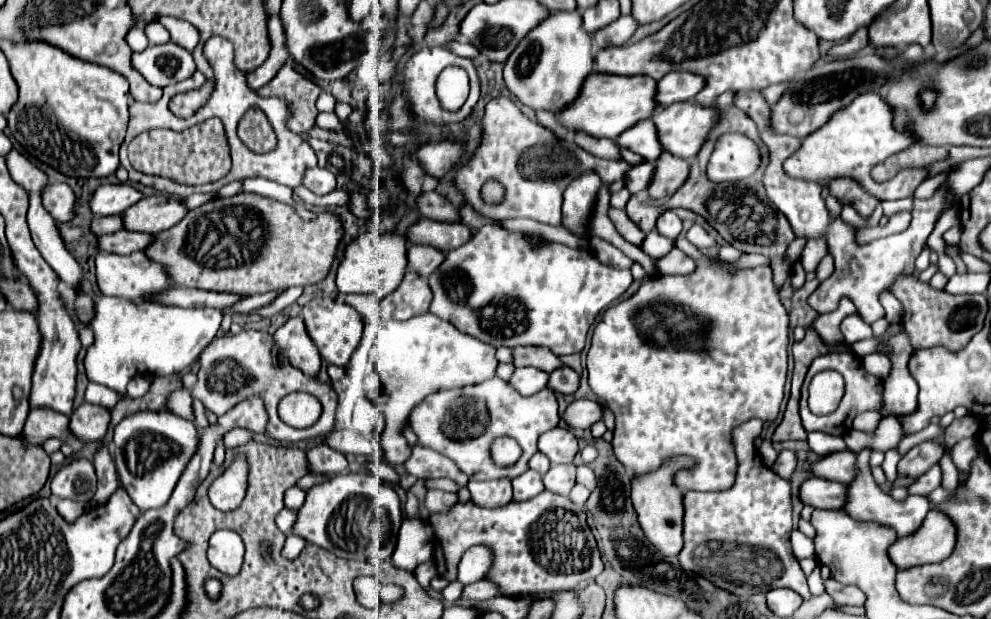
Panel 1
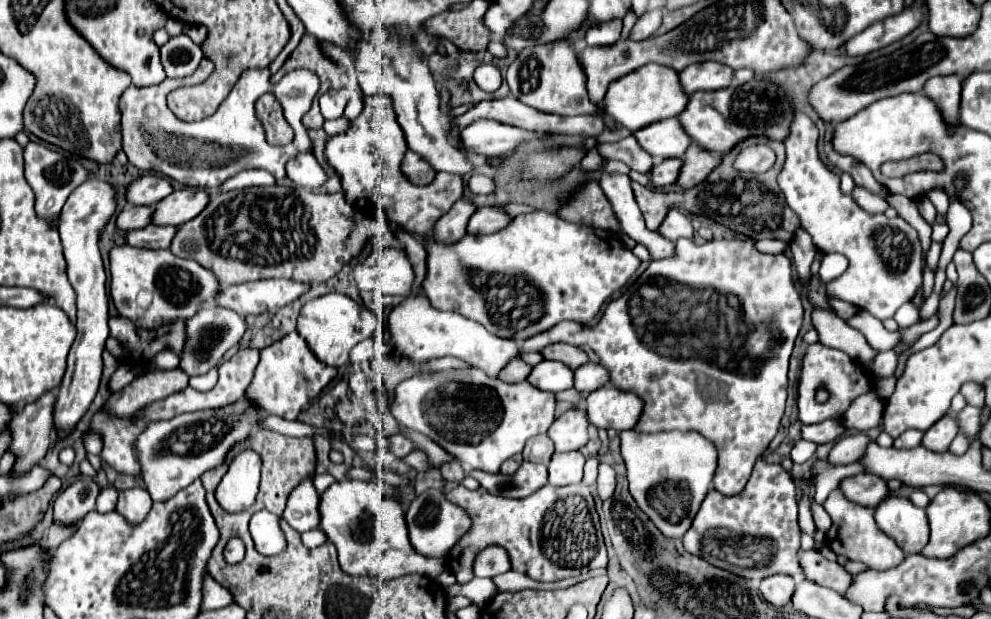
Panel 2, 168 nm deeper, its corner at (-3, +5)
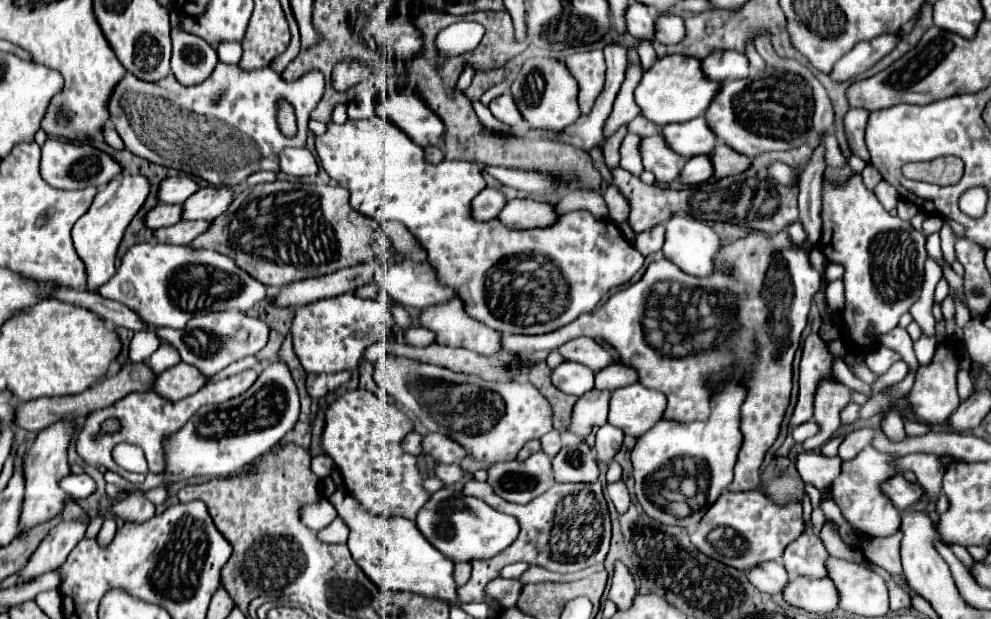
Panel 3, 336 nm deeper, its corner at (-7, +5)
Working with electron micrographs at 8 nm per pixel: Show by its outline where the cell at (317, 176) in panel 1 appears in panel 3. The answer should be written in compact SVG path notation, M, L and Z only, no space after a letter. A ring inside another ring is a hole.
M287 149L281 155L281 171L293 177L317 175L317 159L309 149Z

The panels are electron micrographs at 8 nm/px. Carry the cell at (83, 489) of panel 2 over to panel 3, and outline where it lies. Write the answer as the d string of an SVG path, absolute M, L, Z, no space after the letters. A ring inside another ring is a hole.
M63 521L57 527L53 527L53 531L49 531L49 535L31 555L29 563L23 567L19 581L27 581L39 573L57 569L67 559L71 549L79 543L79 539L85 535L85 531L87 531L85 521Z

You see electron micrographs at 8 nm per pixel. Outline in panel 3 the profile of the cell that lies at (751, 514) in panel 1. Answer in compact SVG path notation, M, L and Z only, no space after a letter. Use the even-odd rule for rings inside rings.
M761 487L745 493L723 491L717 503L705 513L697 531L691 535L691 543L711 559L717 559L729 567L749 571L765 561L779 561L785 547L803 533L801 503L793 501L777 505Z

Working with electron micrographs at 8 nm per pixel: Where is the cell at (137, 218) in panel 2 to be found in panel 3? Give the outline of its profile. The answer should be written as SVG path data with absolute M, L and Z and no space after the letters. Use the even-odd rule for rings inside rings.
M159 203L151 211L145 213L145 227L149 229L159 229L159 227L169 227L175 225L181 219L181 205L165 205Z

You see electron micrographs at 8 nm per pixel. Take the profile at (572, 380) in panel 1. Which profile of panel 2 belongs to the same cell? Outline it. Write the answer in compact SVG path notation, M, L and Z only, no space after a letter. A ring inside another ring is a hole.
M585 363L575 371L575 389L581 393L593 393L609 383L609 371L599 363Z

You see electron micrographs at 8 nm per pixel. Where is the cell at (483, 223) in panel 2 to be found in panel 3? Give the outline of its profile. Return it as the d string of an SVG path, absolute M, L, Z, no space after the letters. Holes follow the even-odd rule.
M511 199L505 203L497 219L509 229L533 229L555 223L557 213L547 203L539 203L533 199Z

